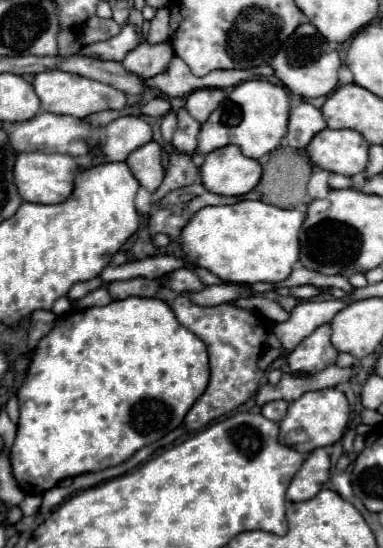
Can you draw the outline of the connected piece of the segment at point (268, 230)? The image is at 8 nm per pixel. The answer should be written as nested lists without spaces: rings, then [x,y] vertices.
[[[238,201],[234,205],[207,206],[184,225],[180,245],[184,257],[228,283],[278,283],[298,261],[298,231],[304,211],[278,209],[262,201]]]

